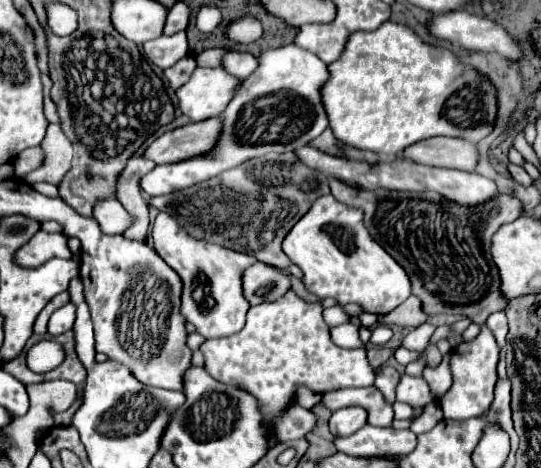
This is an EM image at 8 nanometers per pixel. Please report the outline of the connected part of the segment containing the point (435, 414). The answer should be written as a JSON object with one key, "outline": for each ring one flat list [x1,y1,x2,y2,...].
{"outline":[[432,401,430,405,424,407,424,413,414,419,414,423,410,425,410,429,414,429,414,433,420,435,420,433,430,431,430,429,432,429,436,423,440,423,440,421,442,421,440,403,438,403,438,401]]}

